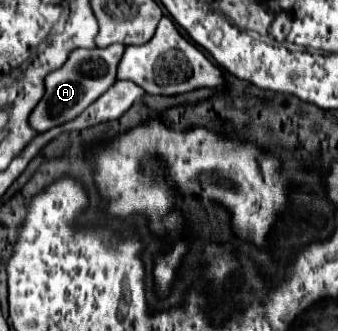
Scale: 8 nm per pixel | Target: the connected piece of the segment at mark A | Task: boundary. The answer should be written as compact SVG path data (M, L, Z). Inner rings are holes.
M113 44L107 48L93 48L93 50L73 50L67 58L67 62L49 72L45 78L45 94L39 100L39 104L33 108L31 116L29 116L29 126L35 132L47 132L49 128L61 126L69 120L73 120L75 116L79 116L91 102L95 102L117 78L117 64L123 56L125 46L123 44ZM101 62L103 62L103 74L101 74Z

